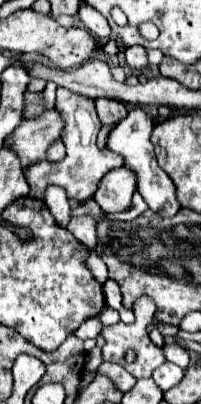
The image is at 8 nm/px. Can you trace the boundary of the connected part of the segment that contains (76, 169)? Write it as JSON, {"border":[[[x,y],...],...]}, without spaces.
{"border":[[[59,90],[57,92],[57,106],[55,108],[61,112],[61,118],[65,122],[63,144],[67,148],[67,154],[65,154],[65,158],[61,162],[51,164],[51,162],[43,160],[43,162],[37,162],[35,166],[27,168],[25,178],[27,178],[27,184],[31,188],[29,196],[35,196],[35,198],[41,200],[45,188],[49,184],[55,184],[55,186],[65,188],[69,198],[85,202],[85,200],[89,200],[95,194],[103,174],[107,174],[109,170],[119,168],[121,160],[109,148],[105,148],[105,150],[97,148],[97,134],[99,134],[101,122],[99,122],[97,112],[95,112],[95,100],[79,96],[79,94],[73,94],[73,92],[67,92],[65,96],[61,96],[61,90]]]}

